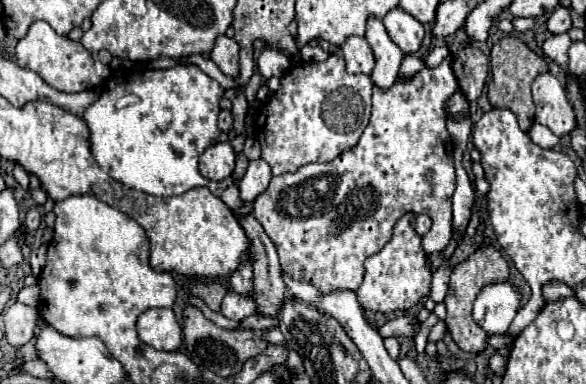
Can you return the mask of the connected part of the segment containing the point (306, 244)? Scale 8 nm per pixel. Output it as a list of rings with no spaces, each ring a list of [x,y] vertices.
[[[448,56],[436,68],[424,68],[414,78],[396,80],[396,84],[386,92],[374,86],[370,124],[352,150],[326,164],[306,164],[294,174],[272,176],[268,190],[254,200],[254,216],[274,242],[284,272],[296,280],[312,282],[322,292],[332,292],[336,288],[358,290],[364,278],[364,260],[384,248],[384,242],[392,238],[396,220],[400,220],[404,212],[440,212],[440,230],[446,238],[442,250],[448,246],[456,174],[452,156],[454,144],[446,130],[446,102],[458,90],[450,62],[452,58]]]

